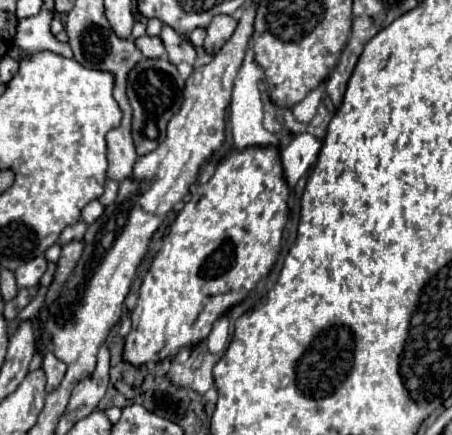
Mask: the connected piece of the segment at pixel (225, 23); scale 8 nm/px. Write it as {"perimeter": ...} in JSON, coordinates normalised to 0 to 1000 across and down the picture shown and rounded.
{"perimeter":[[[476,37],[471,51],[458,64],[458,87],[454,87],[454,120],[458,124],[476,124],[485,120],[485,110],[515,83],[524,60],[524,46],[511,37]]]}

